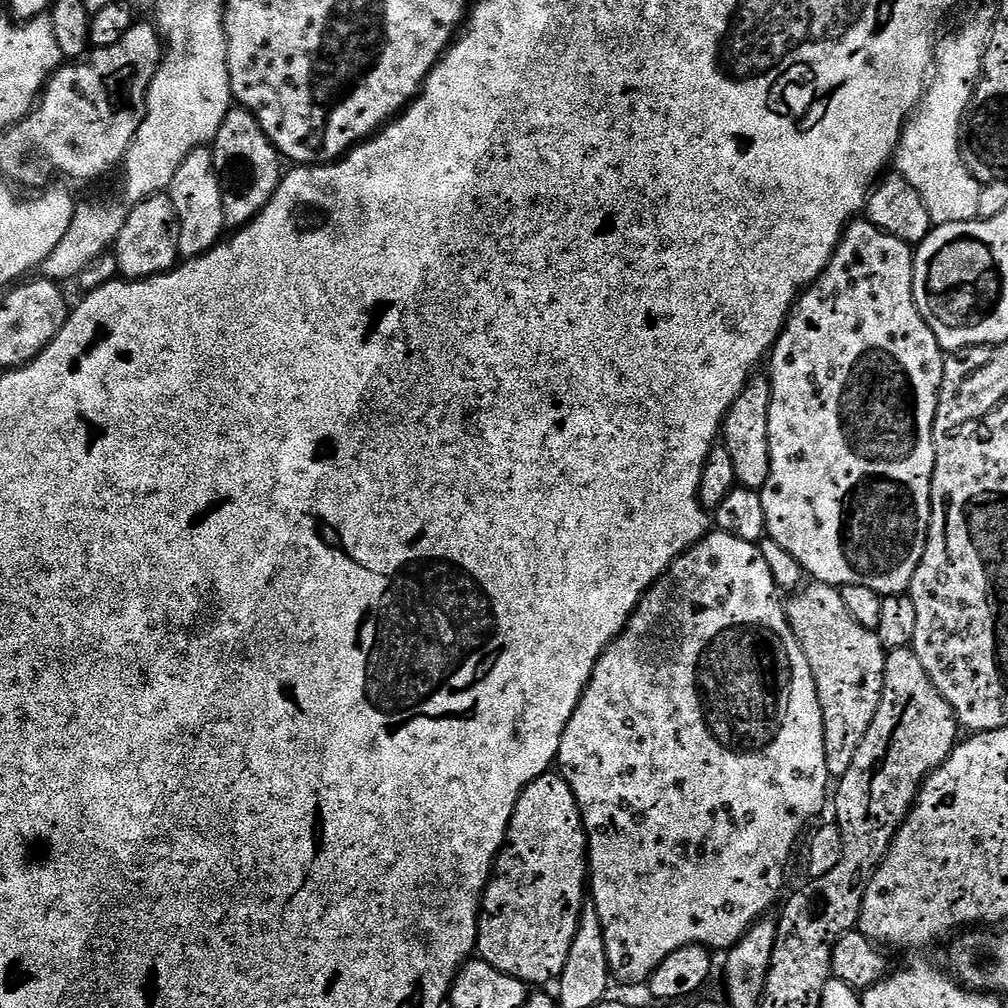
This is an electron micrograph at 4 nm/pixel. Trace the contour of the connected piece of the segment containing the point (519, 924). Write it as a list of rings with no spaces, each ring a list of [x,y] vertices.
[[[549,770],[542,773],[534,782],[530,782],[522,790],[522,794],[516,803],[516,809],[512,815],[512,821],[508,827],[508,833],[504,844],[496,855],[496,864],[492,867],[492,876],[488,879],[488,887],[484,890],[484,900],[480,903],[480,929],[476,935],[476,952],[479,959],[484,960],[490,966],[510,974],[514,978],[523,980],[528,986],[544,986],[547,980],[559,981],[566,966],[571,942],[574,940],[575,930],[579,924],[580,911],[586,899],[586,881],[589,879],[588,871],[588,833],[584,830],[584,820],[580,817],[580,807],[574,798],[574,790],[565,782],[563,776]]]

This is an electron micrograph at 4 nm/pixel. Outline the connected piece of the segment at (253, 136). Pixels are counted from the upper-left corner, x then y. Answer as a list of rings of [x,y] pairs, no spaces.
[[[239,106],[232,107],[226,114],[210,147],[214,170],[220,179],[225,229],[239,230],[263,212],[270,198],[274,198],[282,179],[281,154],[270,138],[266,138],[266,130],[262,130],[258,118]]]

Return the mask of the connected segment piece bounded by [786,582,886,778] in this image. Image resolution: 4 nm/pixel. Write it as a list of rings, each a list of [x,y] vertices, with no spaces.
[[[808,582],[792,601],[787,601],[786,611],[794,638],[798,638],[798,646],[802,646],[802,654],[806,654],[814,674],[822,706],[828,775],[839,778],[850,770],[850,762],[854,762],[854,754],[858,754],[858,746],[866,738],[870,722],[874,722],[884,689],[886,649],[875,632],[854,622],[846,602],[842,602],[839,587]]]

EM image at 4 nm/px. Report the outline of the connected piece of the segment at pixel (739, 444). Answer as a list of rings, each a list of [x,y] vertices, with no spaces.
[[[756,374],[730,406],[722,425],[722,444],[730,450],[736,483],[741,488],[761,489],[770,478],[770,398],[772,382],[767,375]]]

